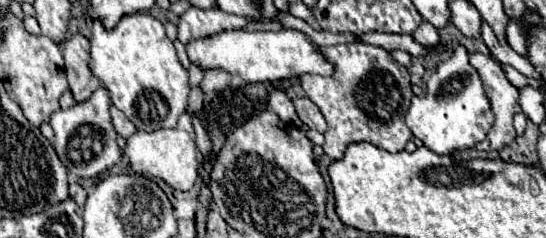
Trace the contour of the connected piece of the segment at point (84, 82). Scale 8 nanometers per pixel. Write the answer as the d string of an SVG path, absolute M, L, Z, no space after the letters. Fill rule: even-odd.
M82 34L72 36L64 44L64 60L66 60L66 74L70 90L74 92L74 98L82 102L100 86L100 80L90 70L90 40Z

